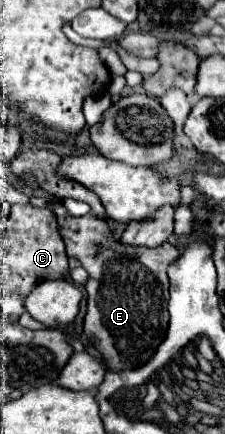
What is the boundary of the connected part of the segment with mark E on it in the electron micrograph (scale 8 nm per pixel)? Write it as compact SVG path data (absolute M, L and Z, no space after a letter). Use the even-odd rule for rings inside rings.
M60 201L50 203L48 209L58 221L67 257L75 257L88 271L88 311L84 317L84 333L94 337L94 347L110 371L144 365L166 337L170 319L166 269L180 257L180 251L168 241L154 249L124 245L114 239L108 221L94 213L74 217Z

